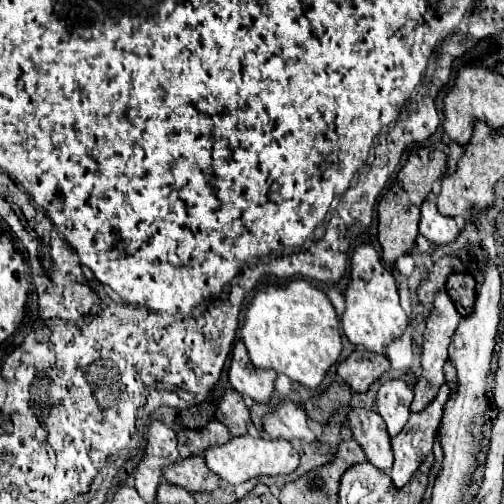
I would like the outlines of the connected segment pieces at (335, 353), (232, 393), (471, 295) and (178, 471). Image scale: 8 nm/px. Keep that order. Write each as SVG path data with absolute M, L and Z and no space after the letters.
M290 280L284 286L264 284L250 298L240 328L252 364L272 368L306 388L318 388L328 368L342 352L338 316L328 296L308 280Z
M234 388L224 390L216 408L216 418L230 430L232 436L240 436L246 432L246 424L250 422L250 412L242 396Z
M462 272L462 274L454 274L452 278L448 278L446 292L452 298L460 316L468 316L472 312L472 306L476 300L476 280L472 278L472 274Z
M190 456L172 466L164 466L164 480L188 492L212 492L212 488L220 486L220 478L206 468L202 456Z

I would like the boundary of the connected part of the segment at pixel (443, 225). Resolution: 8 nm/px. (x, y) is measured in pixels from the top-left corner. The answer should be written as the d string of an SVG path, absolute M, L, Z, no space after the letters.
M424 200L420 206L420 234L426 236L434 244L448 244L458 238L460 228L456 226L454 218L444 216L438 212L436 204L430 200Z

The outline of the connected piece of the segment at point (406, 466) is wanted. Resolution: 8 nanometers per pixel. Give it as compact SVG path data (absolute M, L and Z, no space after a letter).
M442 384L436 398L428 404L428 408L424 408L422 412L410 414L410 420L406 422L402 432L392 438L394 466L392 466L390 478L398 488L412 478L412 474L418 470L424 456L432 452L434 432L440 426L448 396L450 396L448 386Z

